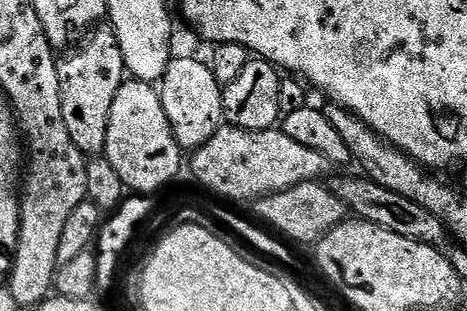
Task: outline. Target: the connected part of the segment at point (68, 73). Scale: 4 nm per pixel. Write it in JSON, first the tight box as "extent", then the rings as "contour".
{"extent":[58,26,127,157],"contour":[[[96,26],[87,37],[79,48],[76,46],[67,53],[72,55],[58,60],[61,113],[65,116],[69,137],[73,137],[73,145],[88,157],[99,157],[107,150],[109,113],[113,113],[113,100],[125,81],[127,66],[121,57],[121,45],[117,45],[117,37],[110,26]]]}

